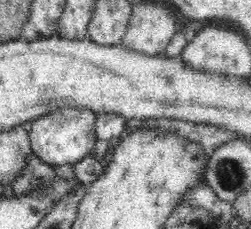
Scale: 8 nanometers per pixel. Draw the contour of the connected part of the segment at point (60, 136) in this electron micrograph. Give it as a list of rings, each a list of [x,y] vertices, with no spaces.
[[[62,105],[51,110],[28,125],[31,149],[43,162],[56,167],[80,162],[89,156],[97,141],[97,114],[91,109]]]

